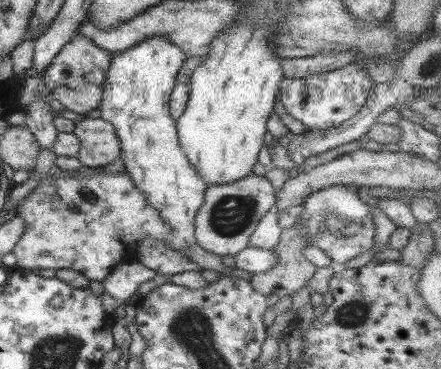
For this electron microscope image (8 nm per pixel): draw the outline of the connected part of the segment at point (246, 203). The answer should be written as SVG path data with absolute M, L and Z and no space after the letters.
M250 174L228 184L207 188L203 207L196 215L195 240L204 250L222 256L236 256L249 246L249 238L266 213L277 204L277 194L265 176Z

